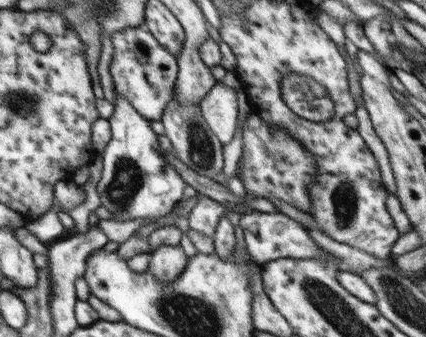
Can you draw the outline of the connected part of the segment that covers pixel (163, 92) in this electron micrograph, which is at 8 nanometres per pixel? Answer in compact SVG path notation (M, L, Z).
M144 26L127 28L112 36L113 57L109 65L114 89L151 122L162 119L167 104L172 100L174 83L178 76L178 61Z

